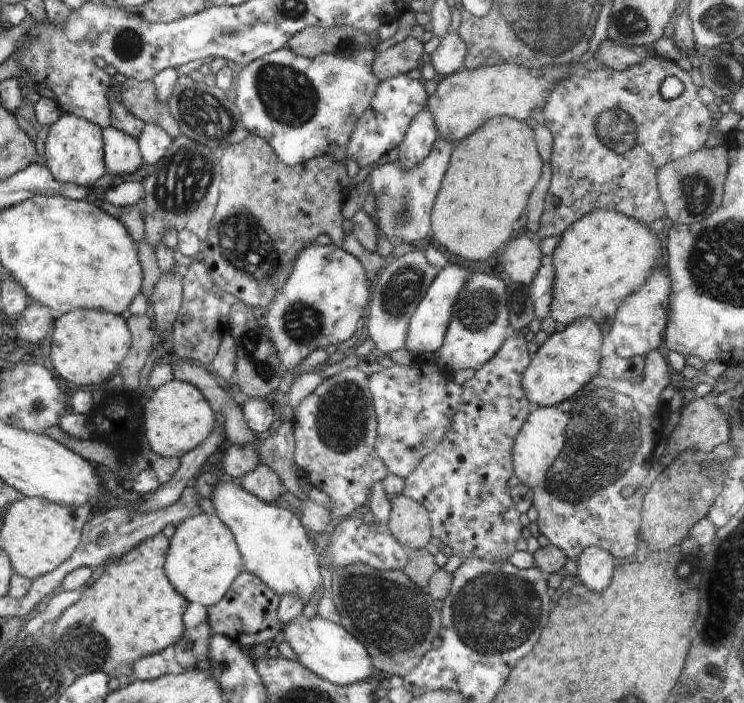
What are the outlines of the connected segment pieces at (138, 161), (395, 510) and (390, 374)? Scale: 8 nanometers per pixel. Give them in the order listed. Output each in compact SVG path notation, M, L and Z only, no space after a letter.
M107 127L104 131L105 162L109 174L126 175L143 165L140 142L128 133Z
M403 495L390 499L389 530L394 539L407 549L425 549L433 540L426 508Z
M396 364L368 377L377 421L374 451L390 475L406 479L450 431L454 414L459 410L463 386L444 375L437 368L419 370L412 365Z

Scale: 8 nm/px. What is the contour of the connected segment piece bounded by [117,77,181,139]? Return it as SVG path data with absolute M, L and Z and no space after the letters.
M128 77L117 91L124 106L134 117L160 126L172 139L181 134L167 106L156 99L155 87L151 81L138 81Z

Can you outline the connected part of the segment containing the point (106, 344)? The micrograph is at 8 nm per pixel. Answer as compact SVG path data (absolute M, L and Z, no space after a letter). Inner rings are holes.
M75 309L56 316L52 344L47 345L51 370L63 384L96 386L108 380L130 351L130 332L121 315L99 309Z

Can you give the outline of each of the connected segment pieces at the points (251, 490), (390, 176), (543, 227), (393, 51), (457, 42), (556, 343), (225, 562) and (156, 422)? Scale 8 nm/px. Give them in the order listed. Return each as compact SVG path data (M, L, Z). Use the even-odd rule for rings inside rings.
M261 463L239 483L249 494L266 503L274 504L282 494L282 484L278 476L267 465Z
M438 138L429 156L414 169L404 169L395 156L386 164L375 165L368 180L374 190L377 203L377 215L382 232L390 240L403 238L406 243L421 244L431 235L431 209L442 180L449 170L451 152L456 143Z
M649 55L643 62L624 71L609 67L590 71L580 65L574 68L569 77L558 82L538 114L541 123L550 130L553 137L549 160L553 176L537 238L544 240L549 236L562 237L574 222L595 209L614 210L646 225L665 217L665 205L657 188L657 173L666 164L705 147L714 127L712 113L701 102L698 91L690 72L682 70L677 62L658 55ZM670 76L682 82L684 91L675 100L664 100L660 87Z
M409 36L375 56L371 70L379 82L396 77L398 74L406 75L419 67L418 59L421 56L424 56L423 44Z
M455 32L442 38L442 42L438 44L438 48L429 59L436 73L447 76L464 69L466 54L468 54L468 46Z
M577 319L566 330L554 332L540 347L533 347L530 364L521 377L526 399L537 407L554 407L572 399L598 374L603 335L591 319Z
M201 513L176 526L165 559L164 571L172 587L189 603L214 607L245 570L232 532L217 515Z
M173 379L154 390L150 401L142 407L144 434L149 442L151 456L185 456L197 448L217 426L217 415L202 392L192 384Z

